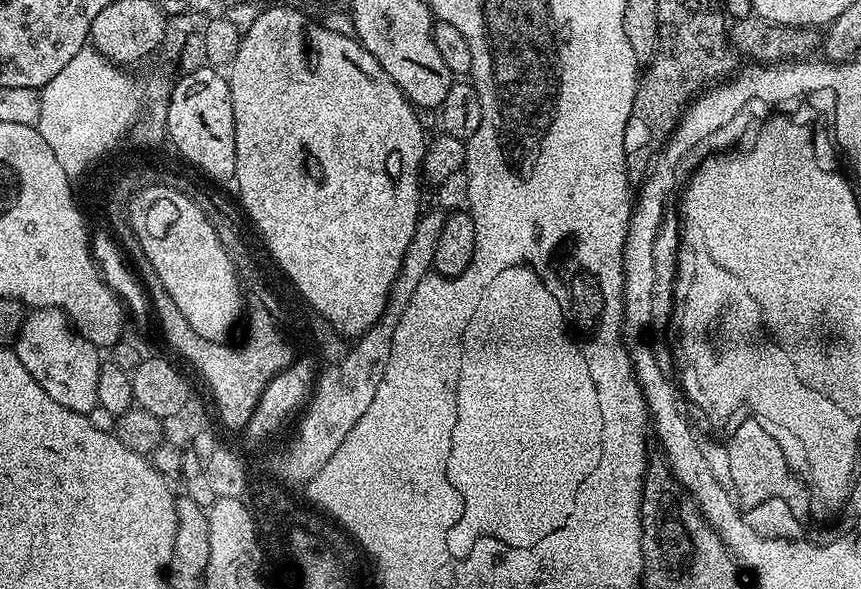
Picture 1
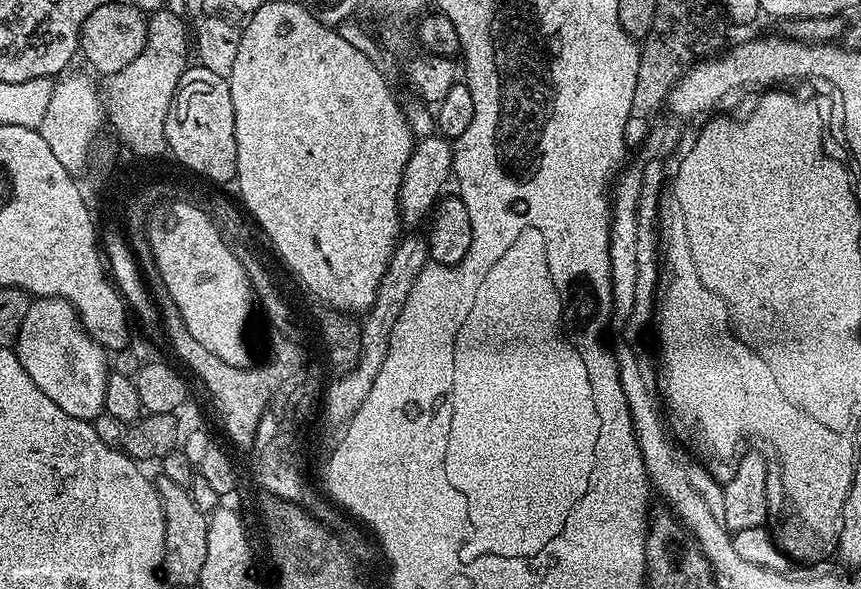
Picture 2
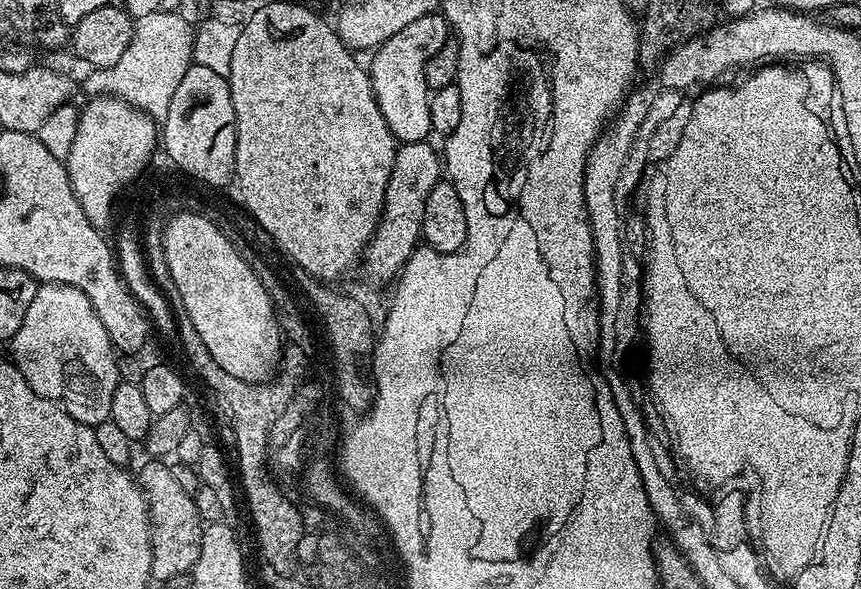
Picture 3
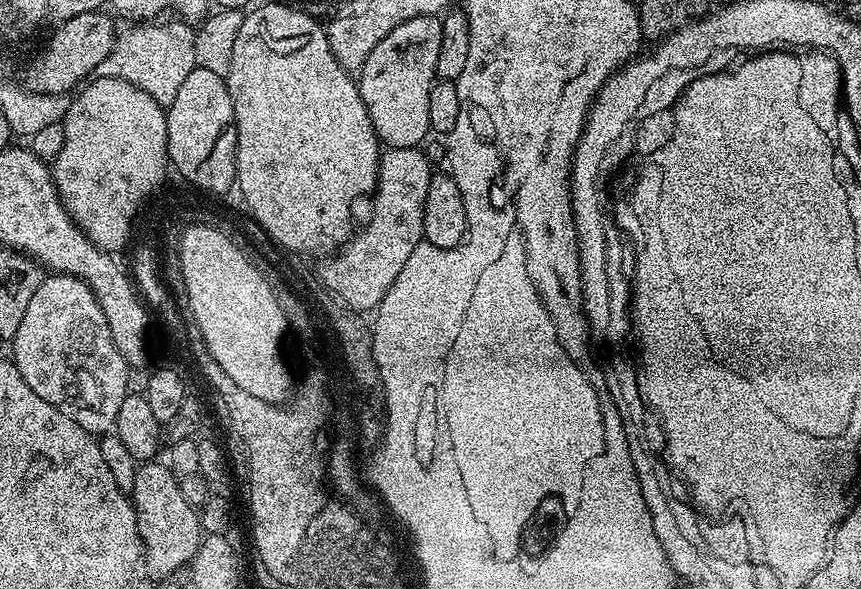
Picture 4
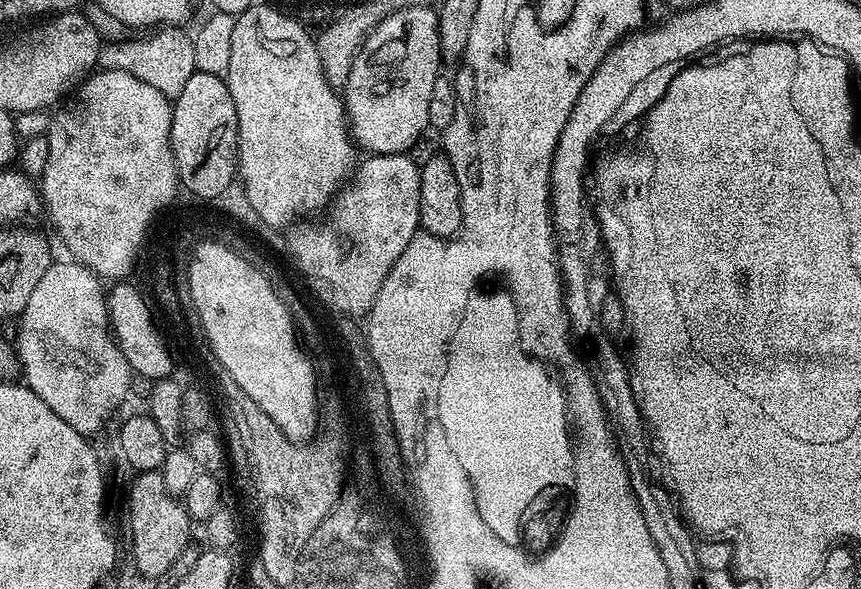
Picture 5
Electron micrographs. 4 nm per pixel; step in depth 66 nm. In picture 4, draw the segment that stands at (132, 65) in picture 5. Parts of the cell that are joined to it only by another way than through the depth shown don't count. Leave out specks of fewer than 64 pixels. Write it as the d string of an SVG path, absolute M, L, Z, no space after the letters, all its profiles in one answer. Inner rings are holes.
M181 20L166 24L142 22L136 28L117 35L111 54L103 59L99 73L104 77L118 77L130 82L138 89L146 90L155 101L167 108L186 77L197 67L194 44L195 29Z

